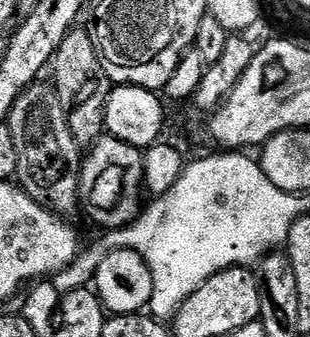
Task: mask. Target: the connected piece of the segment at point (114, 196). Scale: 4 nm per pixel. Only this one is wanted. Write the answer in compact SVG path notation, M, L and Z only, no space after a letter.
M103 134L85 152L82 160L82 176L78 186L81 210L94 223L117 229L133 223L143 210L142 195L146 182L146 160L137 147L117 139L115 135Z

